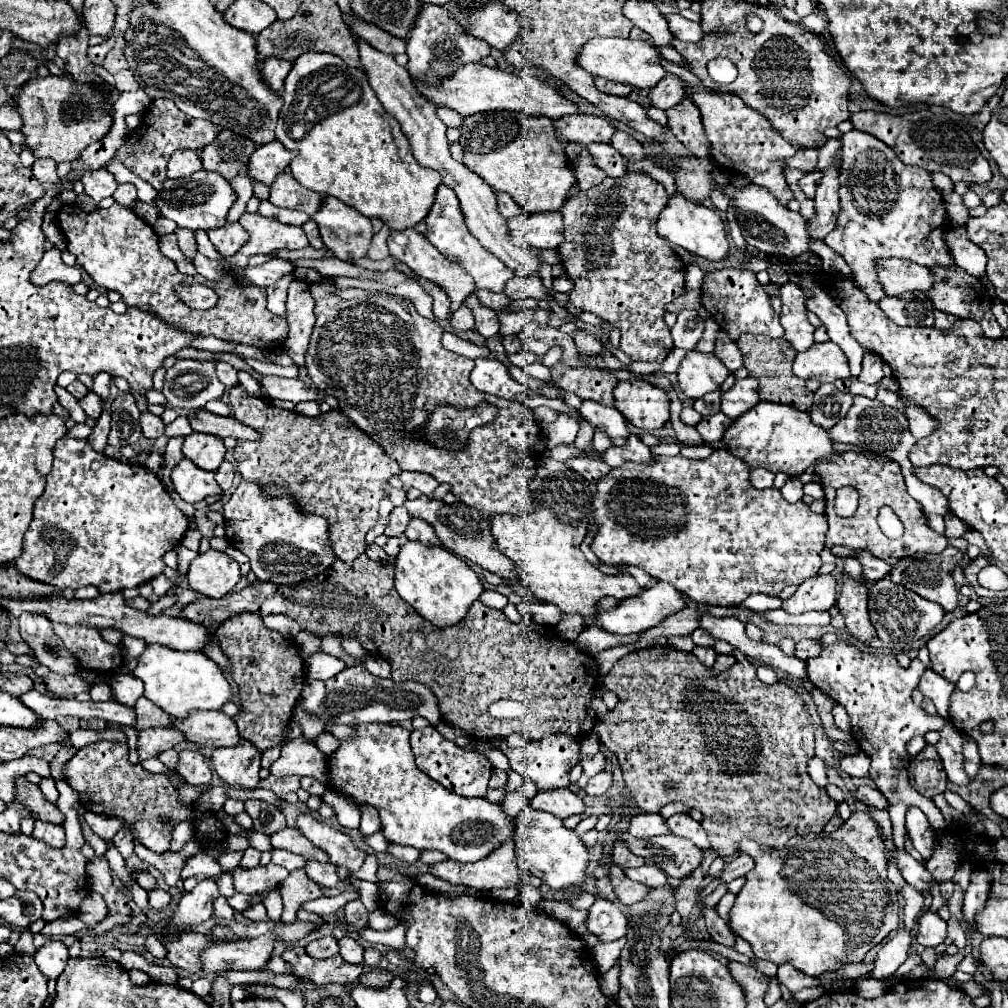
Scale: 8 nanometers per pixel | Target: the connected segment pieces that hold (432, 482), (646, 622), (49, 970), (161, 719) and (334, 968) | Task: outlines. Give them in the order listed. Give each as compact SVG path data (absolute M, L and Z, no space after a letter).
M402 471L400 473L400 479L406 487L416 487L418 491L422 491L424 495L432 495L434 489L440 485L432 475L426 475L426 473L414 473L414 471Z
M656 583L652 589L646 589L642 595L632 597L632 599L624 599L618 607L610 609L610 611L598 611L596 621L602 629L616 633L616 635L630 635L630 633L644 633L656 625L660 625L666 617L682 611L686 607L686 601L682 599L682 593L676 591L674 587L670 587L670 583Z
M46 941L34 955L38 969L48 977L48 979L58 979L66 967L68 961L68 947L62 941Z
M140 697L136 703L136 729L150 729L150 727L168 727L170 725L170 715L166 715L160 707L150 703L148 699Z
M292 947L282 953L282 959L290 965L292 975L312 983L354 983L362 975L362 965L346 963L340 955L328 959L312 959L304 947Z

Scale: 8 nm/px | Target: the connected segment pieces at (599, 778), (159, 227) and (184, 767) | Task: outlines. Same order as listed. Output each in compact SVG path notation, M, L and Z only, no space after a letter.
M598 773L588 781L588 785L584 787L584 793L598 797L598 795L604 795L610 785L612 785L612 775L610 773Z
M162 216L158 218L158 220L153 226L154 231L159 236L173 233L176 228L177 228L177 225L174 221L170 219L166 219L165 217L162 217Z
M196 749L180 751L178 773L190 785L208 785L212 779L212 769L210 769L208 761Z

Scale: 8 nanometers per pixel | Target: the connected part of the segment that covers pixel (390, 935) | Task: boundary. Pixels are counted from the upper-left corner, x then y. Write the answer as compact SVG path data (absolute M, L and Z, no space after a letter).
M400 921L394 929L390 931L374 931L374 929L366 929L366 931L360 931L360 937L368 943L380 943L380 945L388 945L396 951L402 951L412 959L414 957L414 951L410 951L408 947L404 947L404 933L408 929L408 923L406 921Z

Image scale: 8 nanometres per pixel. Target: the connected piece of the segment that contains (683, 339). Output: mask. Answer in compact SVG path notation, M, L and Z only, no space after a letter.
M692 309L680 311L676 325L670 329L674 347L692 351L696 347L696 343L700 341L702 331L704 331L704 319L696 311L692 311Z

